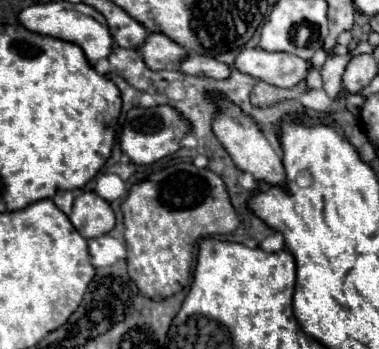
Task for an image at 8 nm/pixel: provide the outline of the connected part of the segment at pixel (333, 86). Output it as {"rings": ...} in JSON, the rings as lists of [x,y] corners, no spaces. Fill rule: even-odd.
{"rings":[[[328,56],[324,66],[320,68],[324,90],[330,98],[336,98],[342,88],[342,74],[344,74],[346,64],[348,64],[348,56]]]}

